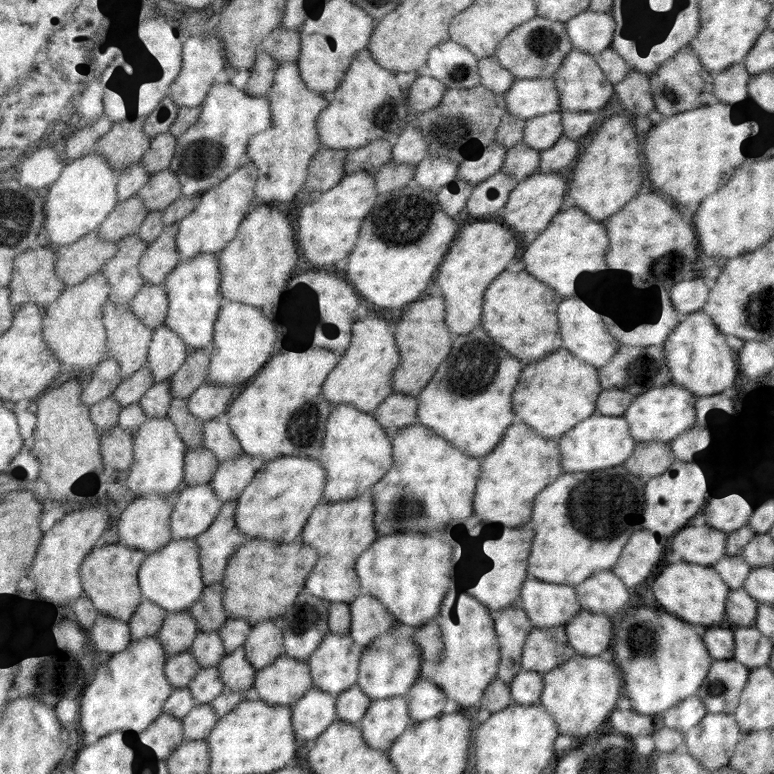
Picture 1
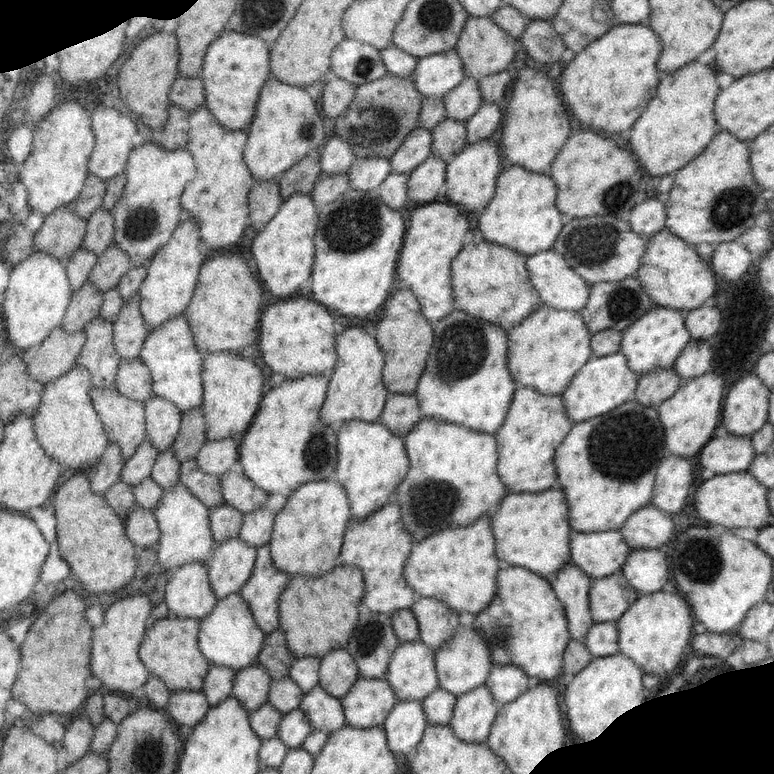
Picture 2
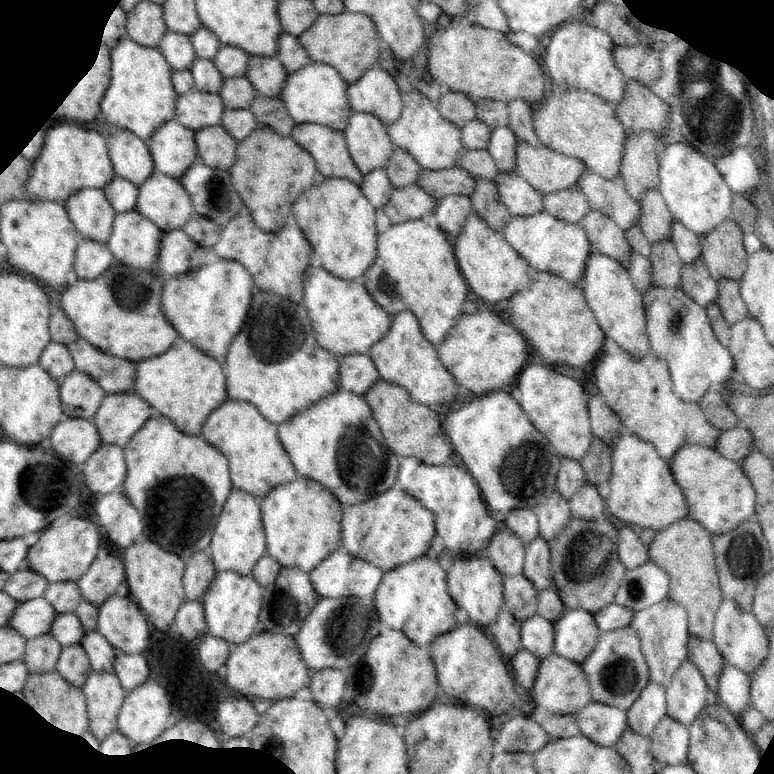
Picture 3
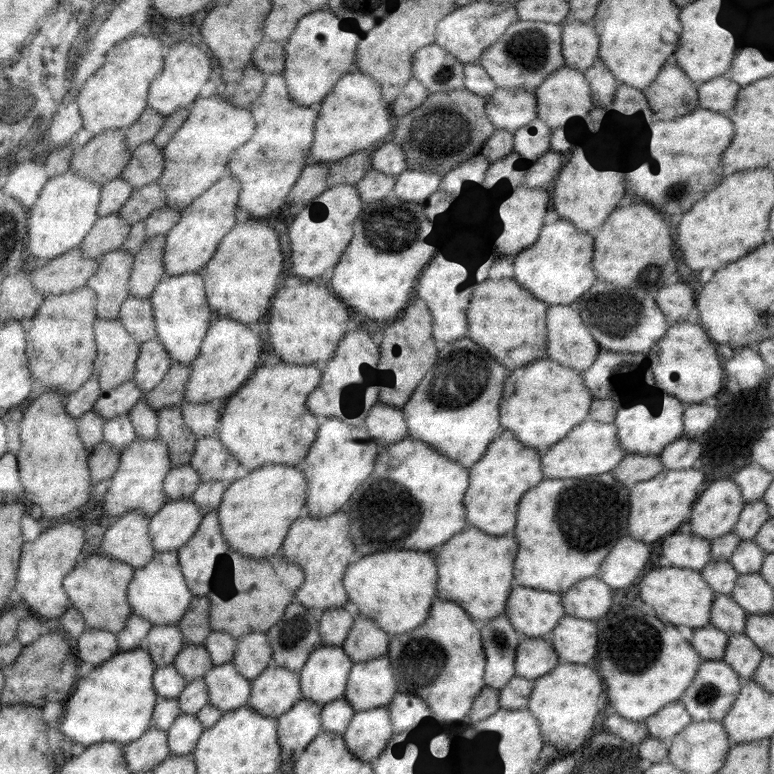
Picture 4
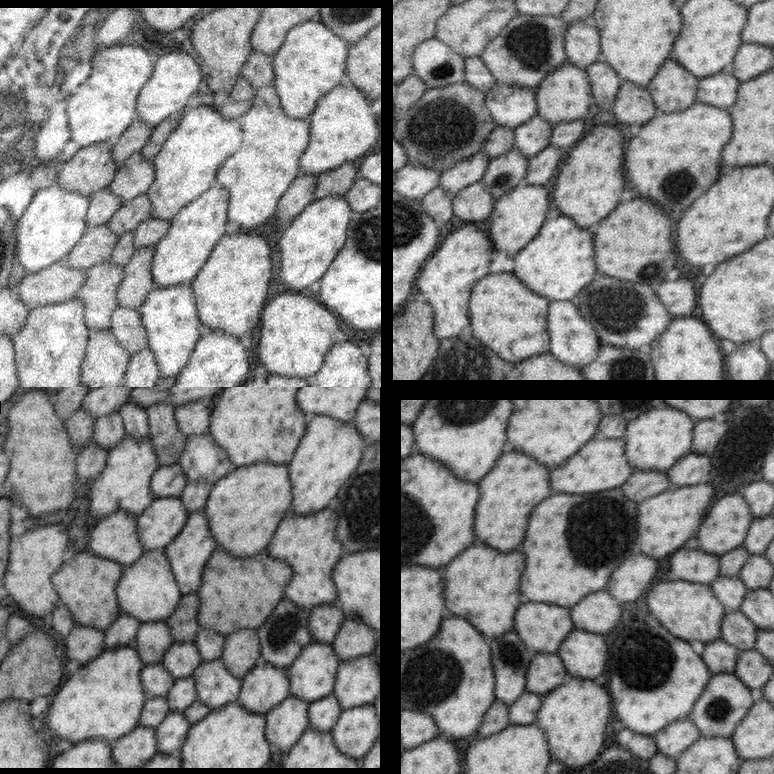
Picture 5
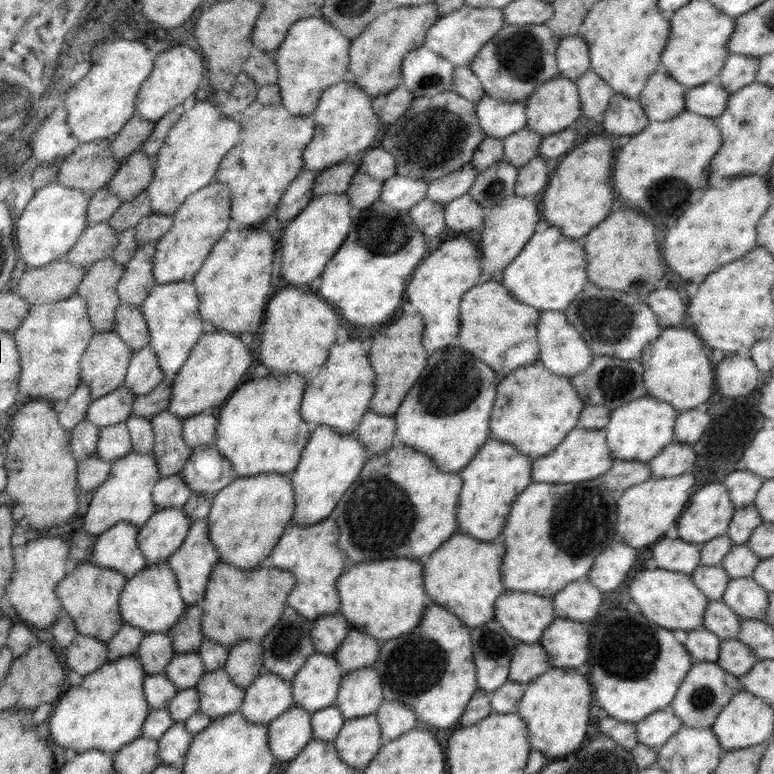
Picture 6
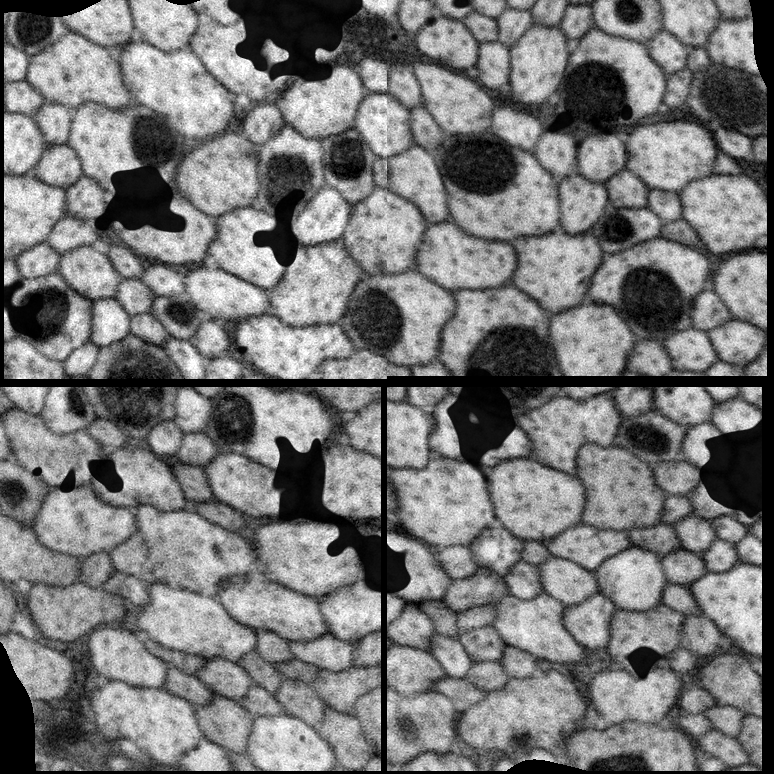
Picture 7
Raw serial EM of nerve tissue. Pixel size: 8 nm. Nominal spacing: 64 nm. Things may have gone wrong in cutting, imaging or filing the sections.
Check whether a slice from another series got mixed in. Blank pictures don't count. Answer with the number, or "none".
none

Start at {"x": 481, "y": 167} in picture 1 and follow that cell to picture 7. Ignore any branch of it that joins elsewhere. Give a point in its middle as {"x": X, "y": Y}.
{"x": 182, "y": 353}

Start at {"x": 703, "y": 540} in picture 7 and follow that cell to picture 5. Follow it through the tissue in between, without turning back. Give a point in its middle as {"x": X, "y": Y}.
{"x": 181, "y": 660}

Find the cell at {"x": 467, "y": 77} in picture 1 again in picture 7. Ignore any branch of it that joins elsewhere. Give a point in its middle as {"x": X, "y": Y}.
{"x": 67, "y": 410}

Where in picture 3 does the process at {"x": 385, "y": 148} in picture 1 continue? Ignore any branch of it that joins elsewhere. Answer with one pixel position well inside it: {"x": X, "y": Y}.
{"x": 596, "y": 462}

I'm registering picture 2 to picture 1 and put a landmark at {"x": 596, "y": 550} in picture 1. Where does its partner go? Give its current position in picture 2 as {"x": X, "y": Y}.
{"x": 633, "y": 485}

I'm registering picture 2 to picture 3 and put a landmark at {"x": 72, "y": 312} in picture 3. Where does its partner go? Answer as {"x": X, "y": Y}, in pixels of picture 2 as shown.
{"x": 553, "y": 664}

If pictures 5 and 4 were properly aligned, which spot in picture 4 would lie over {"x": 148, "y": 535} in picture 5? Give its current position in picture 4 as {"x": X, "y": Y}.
{"x": 155, "y": 541}

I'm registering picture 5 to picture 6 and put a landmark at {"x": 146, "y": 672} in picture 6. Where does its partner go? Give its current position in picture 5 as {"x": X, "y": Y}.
{"x": 139, "y": 666}

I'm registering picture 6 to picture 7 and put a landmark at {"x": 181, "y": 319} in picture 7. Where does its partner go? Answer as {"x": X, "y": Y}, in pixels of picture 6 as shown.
{"x": 485, "y": 192}

